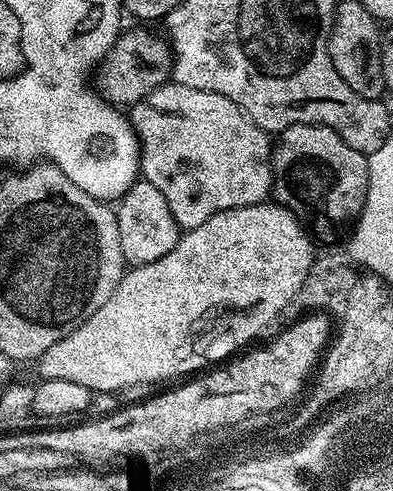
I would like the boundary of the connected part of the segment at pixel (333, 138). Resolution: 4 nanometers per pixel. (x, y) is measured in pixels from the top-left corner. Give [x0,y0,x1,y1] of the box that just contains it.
[270,123,368,243]

